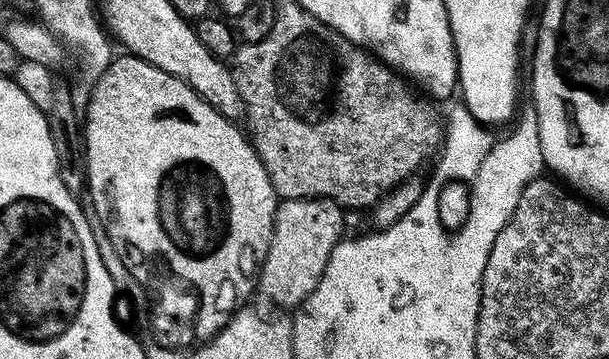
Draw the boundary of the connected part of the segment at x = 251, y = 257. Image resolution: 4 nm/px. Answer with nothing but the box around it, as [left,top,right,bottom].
[82,55,278,342]

